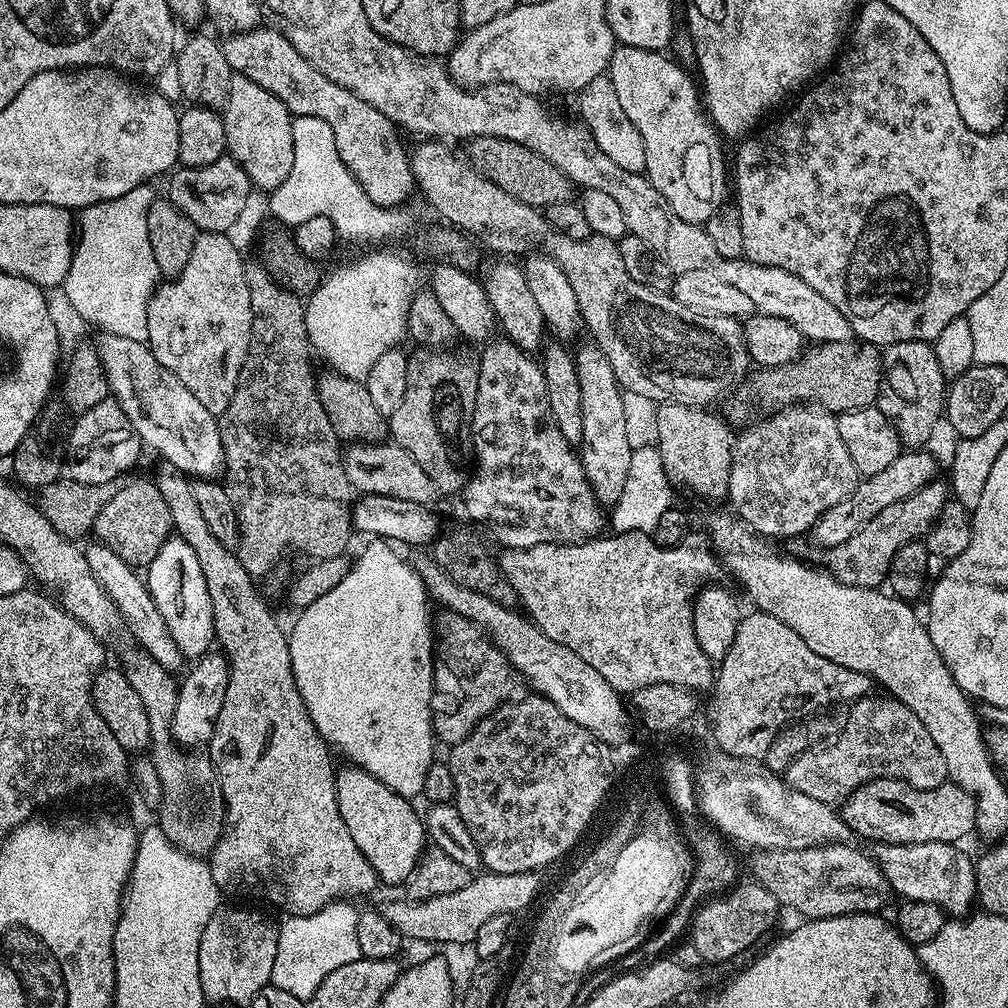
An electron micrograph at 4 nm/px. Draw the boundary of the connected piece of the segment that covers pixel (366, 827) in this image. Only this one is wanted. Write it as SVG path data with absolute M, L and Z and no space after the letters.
M357 766L336 768L336 797L342 820L358 850L370 862L377 877L388 884L403 885L425 855L426 831L421 813L412 809L413 801L390 790L374 774Z

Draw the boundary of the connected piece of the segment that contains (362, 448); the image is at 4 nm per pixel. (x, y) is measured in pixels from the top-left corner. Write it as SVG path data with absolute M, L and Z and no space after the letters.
M352 442L343 453L348 481L357 493L386 498L402 498L406 502L431 505L438 496L434 482L406 450L394 442Z

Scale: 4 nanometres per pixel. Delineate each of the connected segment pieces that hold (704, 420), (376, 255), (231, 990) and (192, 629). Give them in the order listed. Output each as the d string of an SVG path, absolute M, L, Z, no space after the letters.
M664 402L656 412L656 438L661 460L670 481L689 488L704 500L728 500L732 449L736 446L737 433L712 410L691 404Z
M372 252L369 256L361 258L357 264L352 264L349 268L340 268L337 272L332 272L323 277L322 283L315 292L307 297L306 307L304 309L304 317L306 318L306 330L308 331L308 342L313 349L324 360L328 360L327 367L333 372L341 372L346 378L354 378L355 380L363 381L374 366L374 362L378 362L378 358L382 358L382 354L386 354L386 350L397 347L401 342L400 339L405 339L408 336L408 311L410 310L410 302L414 297L420 284L420 272L416 269L416 264L412 260L407 260L404 256L399 256L396 252Z
M221 907L206 922L206 930L202 934L202 942L198 948L198 974L202 982L202 990L209 1001L233 1000L236 1004L248 1004L259 997L269 987L274 970L274 958L278 954L277 925L271 924L264 916L251 912L248 908Z
M170 538L162 546L162 550L158 550L152 563L147 565L146 572L149 594L165 619L168 631L178 648L188 658L203 656L212 648L210 646L214 644L216 632L206 578L202 574L202 566L198 566L194 550L184 540Z

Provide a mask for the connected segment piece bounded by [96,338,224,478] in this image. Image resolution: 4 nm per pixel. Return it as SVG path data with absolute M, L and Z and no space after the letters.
M112 340L112 348L96 348L96 353L102 358L102 366L106 370L106 378L111 395L117 404L123 406L126 418L134 426L134 430L140 435L141 441L148 444L157 452L163 461L181 462L180 460L189 460L192 465L186 468L187 475L192 478L216 478L221 475L224 468L224 447L220 441L219 431L200 432L200 416L202 409L198 398L182 386L182 382L158 358L154 358L152 349L142 340Z

